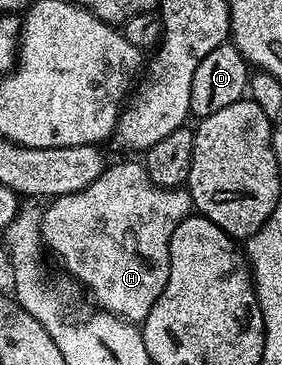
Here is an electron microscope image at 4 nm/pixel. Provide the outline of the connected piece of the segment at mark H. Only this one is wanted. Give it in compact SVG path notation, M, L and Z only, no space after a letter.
M111 163L83 192L53 197L42 214L42 242L58 255L58 260L83 284L90 288L97 307L127 322L145 320L148 310L166 285L170 273L170 243L180 222L191 215L189 191L162 188L150 180L145 167L138 164Z

